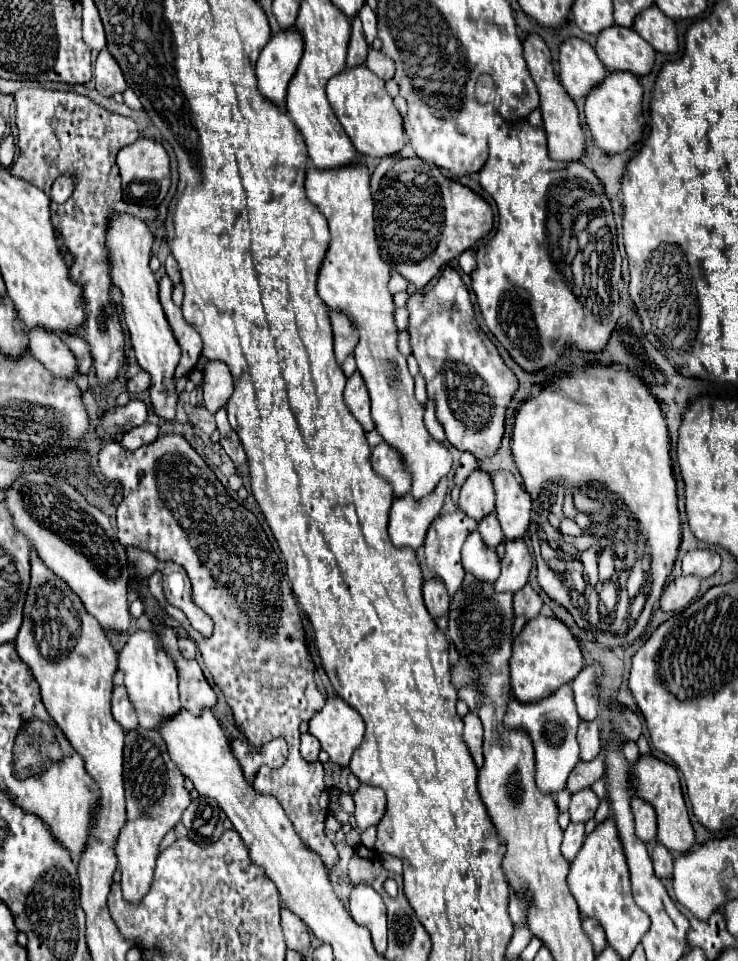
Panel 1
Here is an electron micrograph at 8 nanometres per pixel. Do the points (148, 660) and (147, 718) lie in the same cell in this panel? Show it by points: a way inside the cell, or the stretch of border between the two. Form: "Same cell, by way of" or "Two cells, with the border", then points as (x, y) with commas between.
Same cell, by way of (149, 689)

